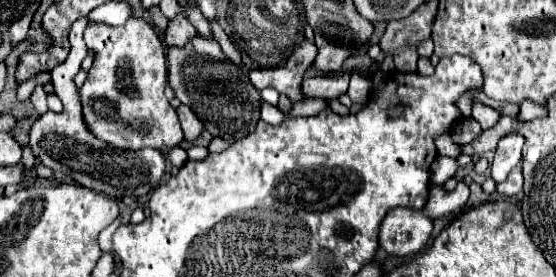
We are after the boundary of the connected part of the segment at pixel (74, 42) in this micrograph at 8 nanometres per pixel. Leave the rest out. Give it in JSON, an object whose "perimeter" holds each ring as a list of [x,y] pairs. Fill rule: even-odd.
{"perimeter":[[[86,16],[78,18],[72,28],[70,28],[70,54],[68,58],[58,64],[56,68],[50,70],[52,74],[52,84],[56,88],[58,98],[64,104],[64,112],[56,114],[56,112],[46,112],[42,114],[32,130],[30,130],[30,146],[34,150],[34,156],[40,158],[42,164],[50,166],[54,172],[62,172],[62,176],[72,178],[74,182],[78,182],[80,186],[86,186],[94,192],[104,192],[108,198],[120,200],[122,204],[130,206],[134,204],[140,196],[146,196],[150,190],[154,190],[160,184],[160,178],[164,176],[164,156],[160,150],[118,150],[108,146],[106,142],[98,140],[96,136],[92,136],[84,124],[82,118],[82,106],[80,106],[80,98],[78,98],[78,88],[74,86],[74,76],[80,70],[80,64],[88,52],[86,44],[84,44],[84,30],[88,26]]]}

